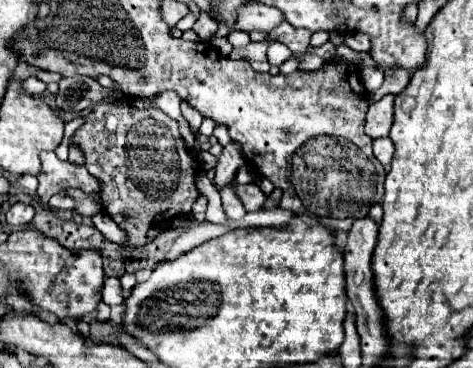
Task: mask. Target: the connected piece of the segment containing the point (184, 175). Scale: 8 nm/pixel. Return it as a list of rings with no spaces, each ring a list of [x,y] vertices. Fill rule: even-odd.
[[[104,100],[90,110],[84,124],[76,130],[74,140],[86,154],[86,170],[100,180],[104,210],[128,232],[124,246],[142,248],[150,226],[188,214],[198,198],[194,186],[198,160],[188,154],[178,132],[178,122],[158,108],[136,110],[134,106],[110,106]],[[124,210],[130,214],[128,220],[122,216]]]

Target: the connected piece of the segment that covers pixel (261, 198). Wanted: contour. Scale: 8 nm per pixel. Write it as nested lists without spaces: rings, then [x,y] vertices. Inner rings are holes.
[[[234,182],[232,184],[236,196],[242,200],[244,208],[248,212],[254,212],[254,210],[260,210],[262,204],[266,202],[266,196],[260,192],[260,188],[256,184],[240,184],[240,182]]]

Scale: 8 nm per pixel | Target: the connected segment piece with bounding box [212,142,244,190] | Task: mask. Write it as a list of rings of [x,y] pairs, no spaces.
[[[230,142],[222,154],[218,156],[218,166],[216,166],[216,176],[214,176],[214,188],[220,190],[224,186],[228,186],[234,180],[234,174],[238,168],[244,166],[244,156],[240,152],[240,144]]]

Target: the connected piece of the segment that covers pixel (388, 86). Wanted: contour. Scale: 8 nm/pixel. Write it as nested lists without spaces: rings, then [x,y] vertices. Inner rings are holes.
[[[396,68],[396,70],[388,70],[388,72],[384,72],[384,84],[376,90],[376,92],[372,92],[370,94],[370,100],[372,102],[376,102],[376,100],[380,100],[382,96],[386,96],[386,94],[400,94],[404,88],[406,88],[406,84],[408,84],[408,80],[410,80],[410,72],[408,70],[404,70],[404,68]]]

